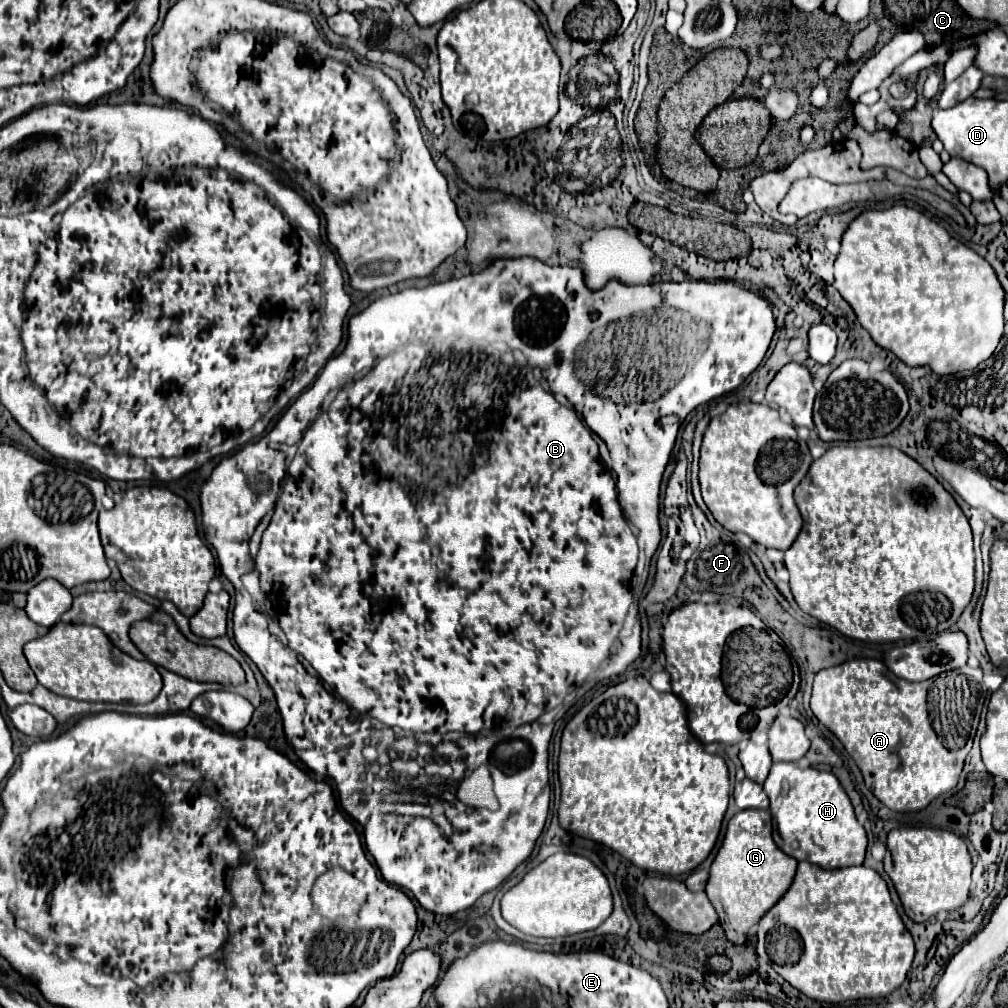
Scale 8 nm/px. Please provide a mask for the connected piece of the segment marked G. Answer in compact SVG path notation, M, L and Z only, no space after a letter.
M742 810L730 818L726 836L710 868L706 894L732 944L744 944L748 930L784 896L794 880L796 864L794 858L786 856L774 844L768 810Z

